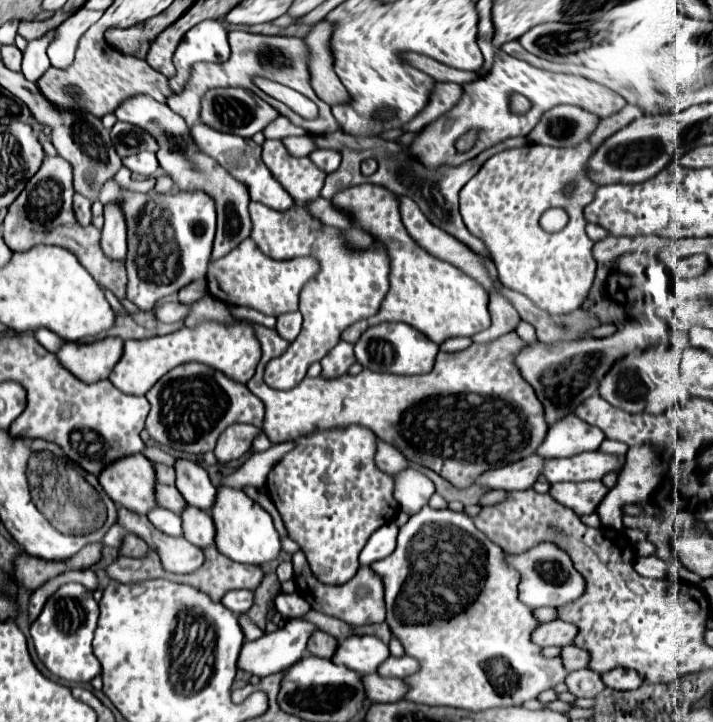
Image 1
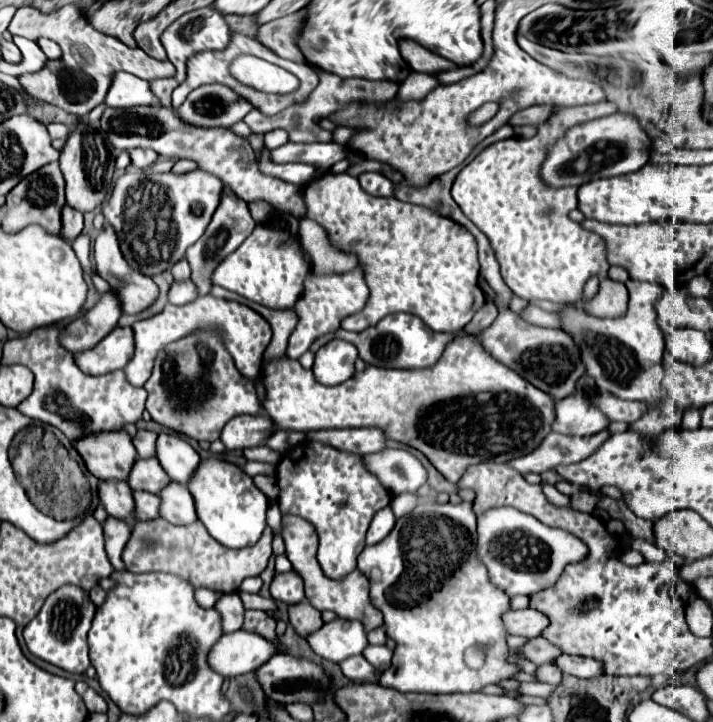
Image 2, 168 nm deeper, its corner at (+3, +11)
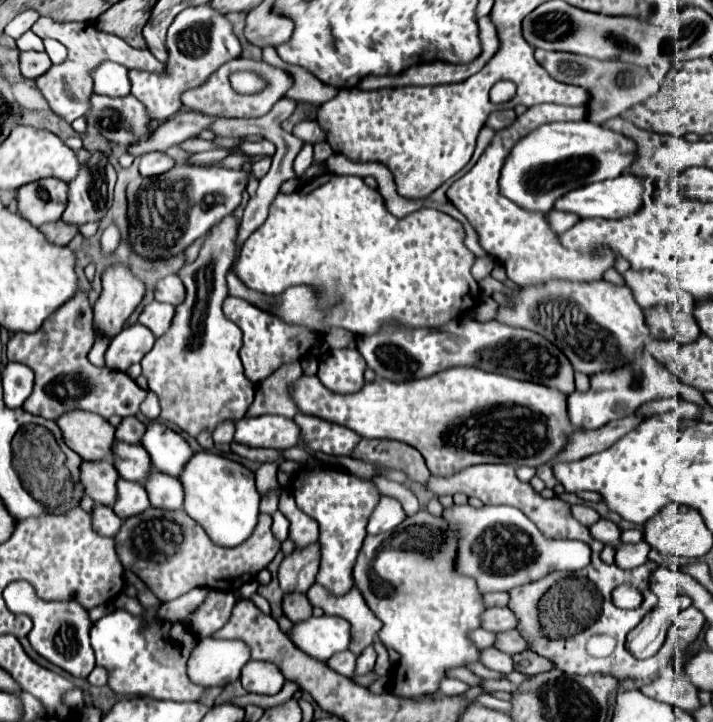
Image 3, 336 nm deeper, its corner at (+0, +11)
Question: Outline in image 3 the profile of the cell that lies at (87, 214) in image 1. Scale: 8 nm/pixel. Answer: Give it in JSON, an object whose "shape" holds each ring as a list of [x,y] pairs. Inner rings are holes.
{"shape":[[[58,220],[58,222],[50,222],[50,224],[44,224],[40,226],[40,230],[46,234],[46,238],[54,244],[68,244],[76,234],[78,234],[78,226],[74,224],[66,224],[64,220]]]}

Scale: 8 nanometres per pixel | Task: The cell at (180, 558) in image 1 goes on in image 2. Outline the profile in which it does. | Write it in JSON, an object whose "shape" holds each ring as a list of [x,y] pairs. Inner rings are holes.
{"shape":[[[119,480],[99,482],[99,500],[109,516],[133,522],[133,490],[129,484],[119,484]]]}

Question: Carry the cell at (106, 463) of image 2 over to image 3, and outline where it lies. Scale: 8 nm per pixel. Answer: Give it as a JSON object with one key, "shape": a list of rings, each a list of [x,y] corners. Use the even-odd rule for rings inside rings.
{"shape":[[[68,412],[62,416],[62,420],[56,420],[56,424],[62,430],[64,442],[82,456],[86,462],[100,462],[100,460],[112,460],[114,444],[116,444],[116,428],[102,416],[94,416],[92,412]]]}

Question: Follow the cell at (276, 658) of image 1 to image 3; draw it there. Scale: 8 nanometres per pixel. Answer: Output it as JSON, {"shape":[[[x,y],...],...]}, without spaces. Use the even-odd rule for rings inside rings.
{"shape":[[[200,638],[194,656],[190,656],[188,676],[206,688],[226,686],[240,678],[240,672],[248,662],[250,646],[242,640]]]}

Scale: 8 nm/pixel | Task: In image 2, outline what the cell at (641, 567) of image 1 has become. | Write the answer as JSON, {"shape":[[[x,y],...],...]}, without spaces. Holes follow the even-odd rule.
{"shape":[[[625,550],[619,560],[621,560],[625,566],[639,566],[639,564],[645,562],[645,558],[643,558],[637,550]]]}

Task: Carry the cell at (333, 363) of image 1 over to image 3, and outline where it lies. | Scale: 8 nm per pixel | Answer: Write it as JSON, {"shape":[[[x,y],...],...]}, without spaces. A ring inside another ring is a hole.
{"shape":[[[338,348],[320,356],[318,378],[332,392],[350,394],[364,386],[364,370],[366,362],[358,348]]]}

